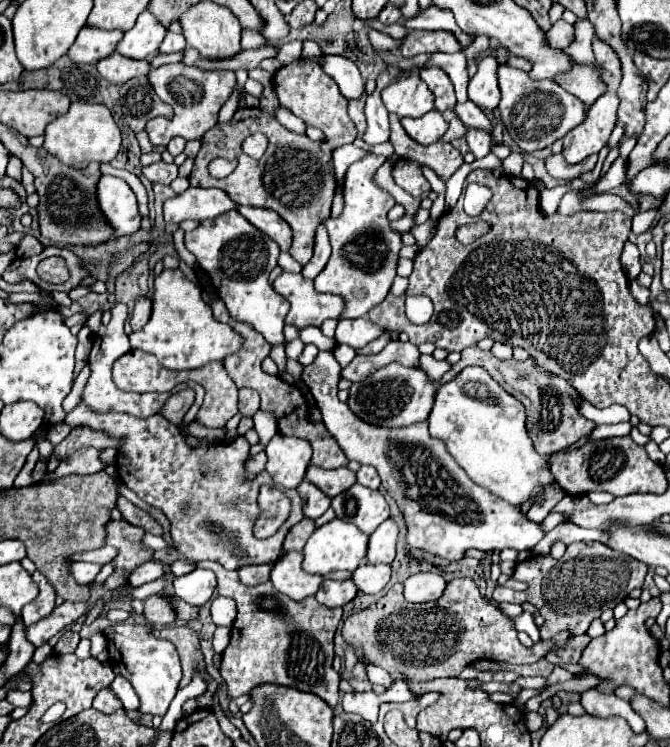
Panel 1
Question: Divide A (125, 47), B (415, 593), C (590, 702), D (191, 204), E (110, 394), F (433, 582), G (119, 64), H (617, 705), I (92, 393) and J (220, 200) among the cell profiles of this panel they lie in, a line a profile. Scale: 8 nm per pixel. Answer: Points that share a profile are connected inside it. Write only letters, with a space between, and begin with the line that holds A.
A
B F
C H
D J
E I
G

